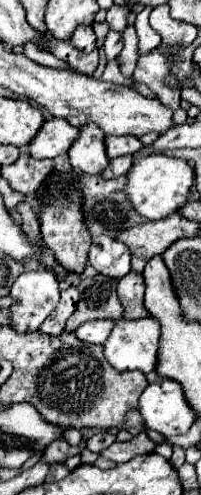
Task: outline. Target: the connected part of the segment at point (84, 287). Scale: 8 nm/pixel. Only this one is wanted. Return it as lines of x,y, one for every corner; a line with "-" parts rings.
96,275
94,279
84,279
78,285
80,301
74,315
68,319
64,331
74,333
82,323
92,319
120,319
122,305
116,295
116,281
104,275

